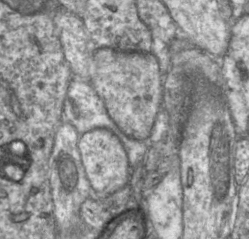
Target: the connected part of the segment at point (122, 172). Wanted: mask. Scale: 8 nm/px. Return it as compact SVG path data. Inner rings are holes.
M96 128L83 133L78 140L81 161L94 196L106 198L129 183L131 167L119 138L110 130Z

